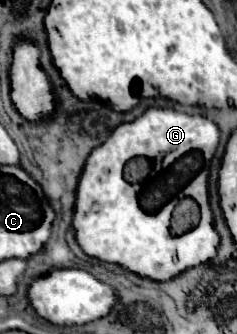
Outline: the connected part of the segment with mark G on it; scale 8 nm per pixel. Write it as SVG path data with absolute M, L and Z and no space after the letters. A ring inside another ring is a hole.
M149 107L149 109L147 109L141 117L137 117L135 121L131 121L131 123L121 123L121 125L109 135L109 139L107 139L105 143L101 143L101 145L89 155L89 159L87 159L87 163L85 163L85 169L83 169L83 173L81 173L79 191L77 191L77 203L75 203L75 215L73 215L73 231L75 231L77 241L79 241L79 245L83 247L83 251L85 251L87 255L91 255L91 257L97 257L97 259L107 261L107 263L117 263L117 265L121 265L121 267L125 267L125 269L129 269L129 271L141 275L141 277L149 277L149 279L155 279L155 281L169 281L169 277L175 277L177 273L181 273L181 271L185 271L185 269L197 267L197 265L207 263L209 259L213 259L213 257L215 257L215 251L217 251L217 245L219 245L219 233L217 233L217 229L213 227L213 213L211 213L211 207L209 207L209 191L207 191L207 189L209 189L209 159L213 159L213 155L215 155L215 151L217 151L219 137L221 137L221 131L219 131L219 127L217 127L215 121L211 121L211 119L207 119L207 117L203 117L203 115L187 115L187 113L181 113L181 111L175 111L175 109ZM139 155L153 159L151 181L145 181L145 183L141 183L141 185L131 185L131 183L127 183L127 181L123 179L123 167L125 167L125 163L127 163L129 159L139 157ZM175 195L177 195L177 199L193 197L193 199L199 203L199 207L201 207L201 221L199 221L199 225L197 225L195 229L183 233L183 235L173 235L173 233L171 233L171 213L169 213L169 215L167 215L167 213L161 215L161 211L163 211L161 203L169 201L169 199L175 197Z

